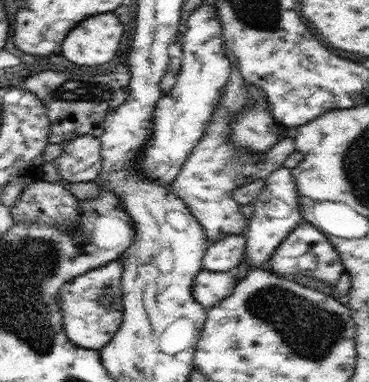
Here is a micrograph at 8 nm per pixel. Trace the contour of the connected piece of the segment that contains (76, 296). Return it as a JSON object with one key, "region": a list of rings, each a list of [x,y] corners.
{"region":[[[121,259],[109,262],[105,266],[89,270],[76,276],[61,286],[59,307],[63,319],[63,328],[67,338],[81,348],[99,351],[119,330],[123,320],[123,304],[121,290]]]}

